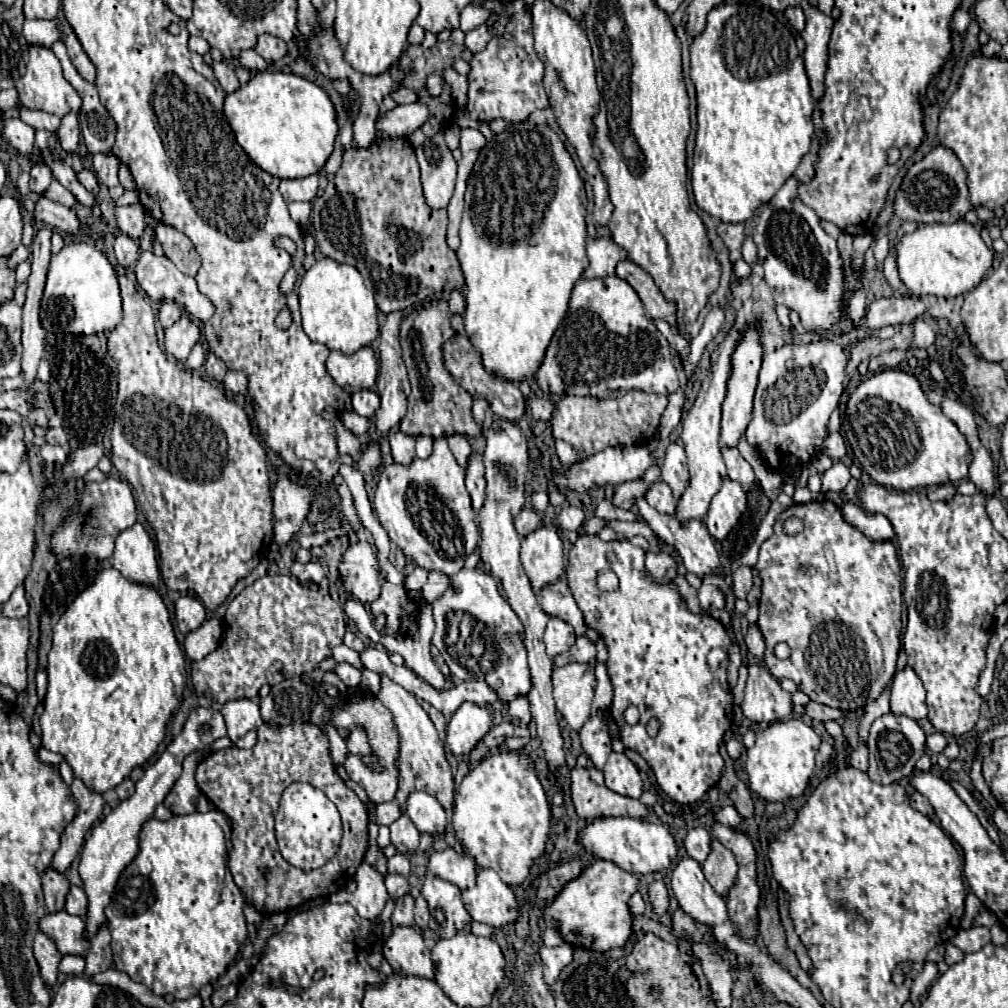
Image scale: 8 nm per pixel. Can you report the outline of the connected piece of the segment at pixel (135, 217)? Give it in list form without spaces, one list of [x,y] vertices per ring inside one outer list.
[[[142,205],[116,207],[116,221],[118,221],[118,229],[132,239],[138,239],[146,229]]]

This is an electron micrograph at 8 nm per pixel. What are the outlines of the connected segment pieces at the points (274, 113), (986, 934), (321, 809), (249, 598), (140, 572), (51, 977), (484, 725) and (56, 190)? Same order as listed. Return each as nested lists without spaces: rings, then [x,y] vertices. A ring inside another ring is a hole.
[[[260,71],[224,99],[224,115],[238,145],[266,173],[296,179],[318,173],[334,149],[338,135],[336,111],[330,97],[312,81],[280,71]]]
[[[972,927],[968,931],[958,931],[958,935],[952,939],[956,947],[960,947],[964,953],[980,951],[986,943],[990,943],[990,929],[988,927]]]
[[[292,783],[284,789],[276,813],[276,839],[282,857],[288,863],[330,861],[342,841],[342,821],[336,805],[310,783]]]
[[[276,573],[276,575],[260,577],[260,579],[256,579],[252,585],[244,587],[242,593],[236,595],[236,597],[230,601],[230,605],[228,605],[228,609],[226,609],[226,615],[224,615],[224,639],[222,639],[222,643],[218,645],[218,649],[212,651],[208,657],[204,657],[200,663],[198,663],[198,661],[192,663],[192,685],[194,685],[194,691],[196,691],[196,695],[205,694],[212,699],[212,701],[217,701],[218,703],[226,703],[226,701],[234,701],[234,699],[244,699],[244,697],[246,697],[246,699],[254,699],[254,697],[258,697],[258,689],[260,689],[262,685],[276,685],[276,683],[280,683],[280,681],[284,681],[284,679],[290,679],[290,677],[294,677],[294,675],[306,675],[306,673],[312,673],[314,669],[318,669],[318,665],[320,665],[324,659],[332,657],[332,649],[342,643],[344,633],[346,633],[346,615],[344,615],[344,609],[342,609],[342,605],[340,605],[338,601],[334,601],[334,599],[330,597],[328,591],[324,591],[324,589],[314,589],[314,591],[312,591],[312,589],[308,589],[308,587],[302,587],[302,585],[298,583],[298,579],[288,577],[288,575],[278,575],[278,573]]]
[[[136,521],[132,527],[124,529],[116,537],[112,567],[118,569],[132,583],[158,585],[160,573],[156,543],[142,521]]]
[[[38,931],[36,939],[34,939],[34,959],[38,961],[42,981],[46,983],[46,987],[52,987],[58,977],[58,963],[62,959],[62,955],[58,953],[56,945],[42,931]]]
[[[462,703],[452,715],[446,729],[446,745],[452,755],[470,753],[478,741],[490,731],[494,721],[490,707],[478,707],[474,703]]]
[[[52,179],[50,187],[46,189],[46,197],[52,199],[52,201],[56,201],[56,203],[60,203],[60,205],[66,205],[66,207],[72,207],[76,203],[74,195],[66,187],[62,187],[56,179]]]

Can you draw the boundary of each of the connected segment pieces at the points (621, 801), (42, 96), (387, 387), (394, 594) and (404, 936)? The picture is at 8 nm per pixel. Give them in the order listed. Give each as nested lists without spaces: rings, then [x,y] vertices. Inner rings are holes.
[[[594,765],[592,767],[574,767],[570,773],[572,779],[572,803],[576,813],[586,819],[598,817],[634,817],[646,819],[648,807],[638,799],[618,795],[604,785],[604,775]]]
[[[42,45],[30,47],[30,61],[26,67],[26,75],[16,83],[16,89],[18,89],[20,107],[26,107],[26,109],[40,109],[40,111],[64,117],[68,113],[78,113],[82,107],[82,99],[80,99],[78,91],[74,93],[74,87],[70,87],[70,83],[66,83],[56,55],[48,47],[42,47]]]
[[[394,311],[388,315],[384,327],[380,329],[380,373],[376,379],[376,389],[380,395],[380,409],[376,411],[376,421],[374,421],[374,429],[378,435],[384,435],[390,431],[390,427],[398,425],[404,415],[406,415],[406,399],[410,393],[410,383],[408,383],[408,373],[402,361],[402,353],[400,353],[400,323],[402,323],[404,313],[402,311]]]
[[[380,569],[380,577],[382,577],[382,593],[380,597],[370,603],[370,613],[374,617],[378,617],[380,613],[386,615],[386,633],[392,637],[404,637],[404,633],[400,631],[400,623],[404,617],[418,617],[420,613],[420,605],[408,597],[408,591],[402,585],[394,585],[386,579],[386,573]]]
[[[394,927],[394,933],[390,935],[390,939],[384,945],[384,957],[398,975],[414,975],[414,977],[434,979],[434,961],[432,961],[430,949],[426,947],[426,943],[416,927]]]

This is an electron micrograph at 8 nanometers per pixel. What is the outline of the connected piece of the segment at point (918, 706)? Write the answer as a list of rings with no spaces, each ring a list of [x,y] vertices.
[[[904,667],[894,675],[890,687],[890,709],[896,715],[908,715],[916,721],[926,717],[926,691],[912,667]]]

